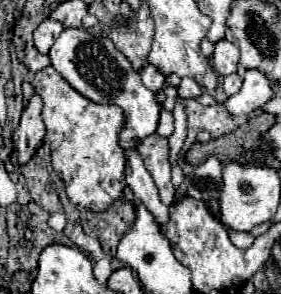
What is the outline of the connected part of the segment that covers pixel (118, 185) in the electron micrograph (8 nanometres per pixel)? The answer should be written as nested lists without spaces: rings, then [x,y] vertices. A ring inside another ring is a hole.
[[[45,67],[37,73],[33,73],[31,85],[35,87],[35,93],[41,95],[43,103],[45,103],[41,115],[43,115],[45,127],[47,127],[47,137],[51,139],[51,161],[53,161],[53,169],[59,171],[59,175],[65,183],[69,201],[75,205],[81,205],[85,209],[91,209],[91,211],[107,209],[107,205],[111,205],[111,201],[115,201],[115,197],[123,197],[123,187],[125,187],[125,173],[123,173],[125,153],[117,143],[119,129],[125,123],[123,111],[117,105],[97,105],[97,103],[85,99],[81,93],[71,89],[71,85],[51,67]]]

